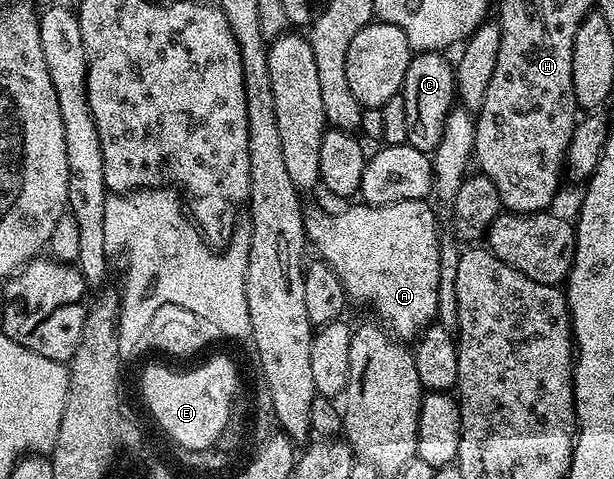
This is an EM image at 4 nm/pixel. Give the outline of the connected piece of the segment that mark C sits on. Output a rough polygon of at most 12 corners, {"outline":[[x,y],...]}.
{"outline":[[413,53],[402,97],[407,145],[431,155],[454,108],[456,71]]}

